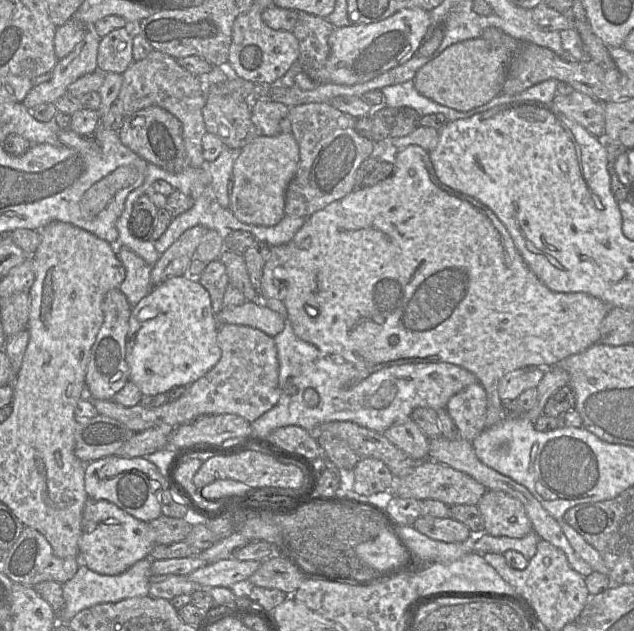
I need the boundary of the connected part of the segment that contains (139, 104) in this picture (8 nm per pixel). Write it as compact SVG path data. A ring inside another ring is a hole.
M153 50L146 58L134 61L122 74L123 82L115 103L124 116L150 107L161 107L173 114L182 125L182 137L188 163L193 168L207 168L203 157L202 137L207 133L203 108L206 104L206 89L199 78L181 67L175 58Z

